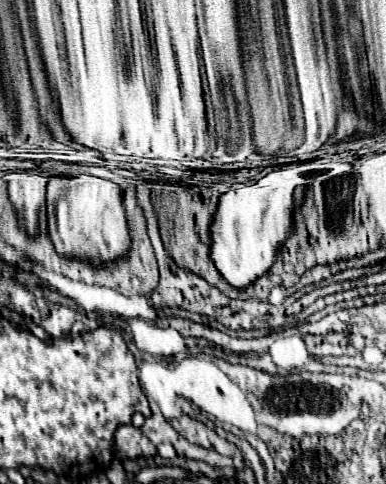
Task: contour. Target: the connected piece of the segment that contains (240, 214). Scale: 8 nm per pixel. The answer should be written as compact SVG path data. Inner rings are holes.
M261 183L241 185L219 197L219 205L209 227L211 261L231 287L245 289L271 269L279 247L291 233L293 207L293 195L275 195L269 189L265 191Z

